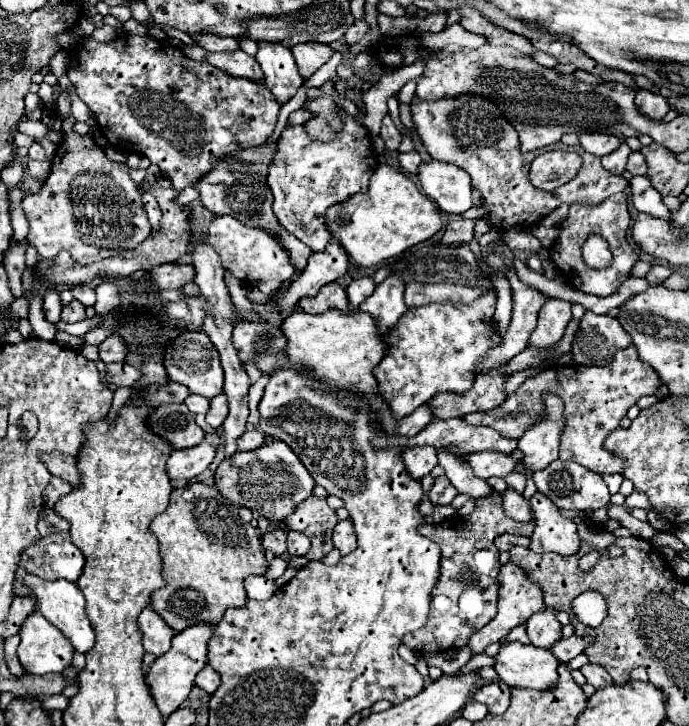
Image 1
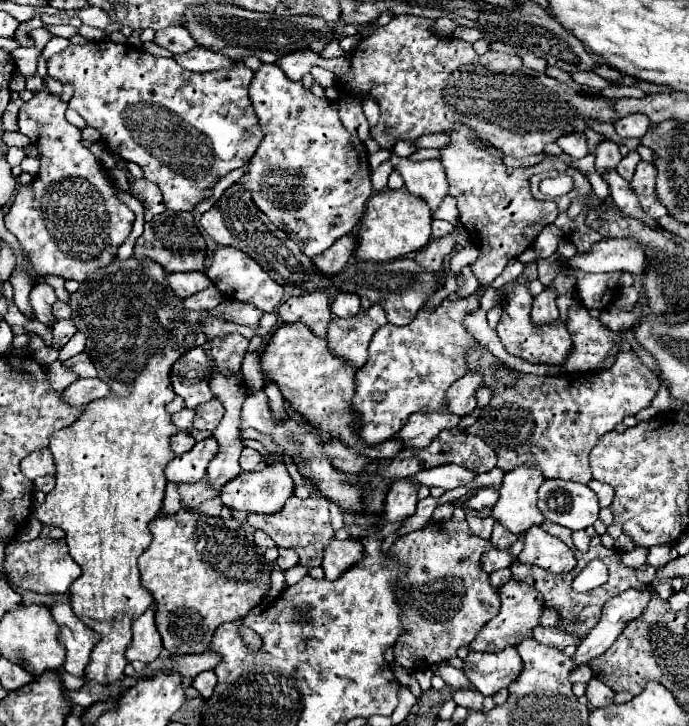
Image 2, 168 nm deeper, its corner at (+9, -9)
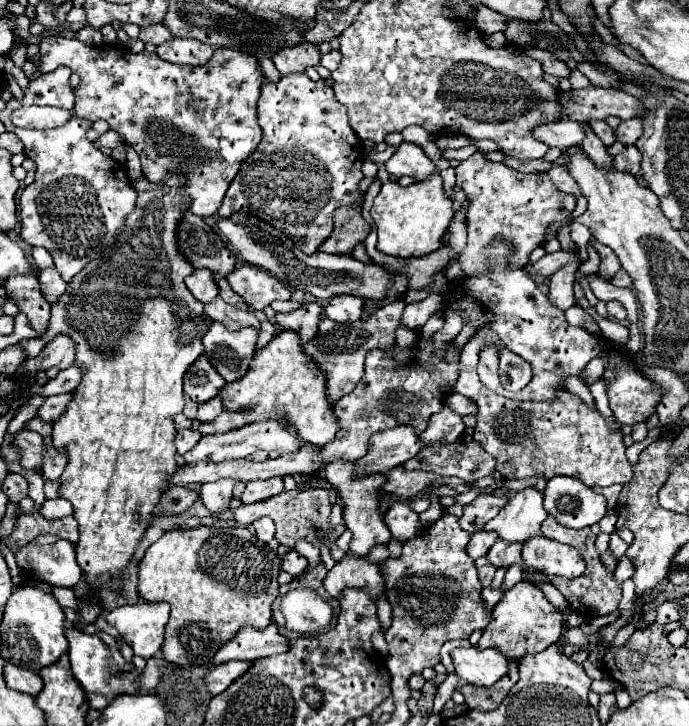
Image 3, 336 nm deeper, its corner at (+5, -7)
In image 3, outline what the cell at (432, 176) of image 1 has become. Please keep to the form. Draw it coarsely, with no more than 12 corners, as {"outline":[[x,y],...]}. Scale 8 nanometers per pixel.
{"outline":[[402,142],[386,162],[394,176],[426,180],[434,162],[420,146]]}

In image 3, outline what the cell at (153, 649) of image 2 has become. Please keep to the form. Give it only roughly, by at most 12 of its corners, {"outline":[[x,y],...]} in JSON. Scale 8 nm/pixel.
{"outline":[[170,604],[114,608],[104,620],[136,656],[160,652]]}

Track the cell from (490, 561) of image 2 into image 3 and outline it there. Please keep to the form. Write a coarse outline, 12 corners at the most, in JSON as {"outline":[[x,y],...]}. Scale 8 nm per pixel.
{"outline":[[478,558],[476,570],[480,572],[482,588],[488,588],[496,568],[486,560]]}

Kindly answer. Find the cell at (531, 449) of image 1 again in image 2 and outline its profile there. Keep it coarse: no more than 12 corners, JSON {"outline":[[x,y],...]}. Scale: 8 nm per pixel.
{"outline":[[538,466],[506,472],[492,516],[514,534],[542,524]]}

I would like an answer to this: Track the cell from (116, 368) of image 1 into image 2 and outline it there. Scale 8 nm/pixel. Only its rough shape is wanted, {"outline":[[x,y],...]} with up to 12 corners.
{"outline":[[78,378],[64,390],[72,406],[86,406],[110,394],[100,378]]}

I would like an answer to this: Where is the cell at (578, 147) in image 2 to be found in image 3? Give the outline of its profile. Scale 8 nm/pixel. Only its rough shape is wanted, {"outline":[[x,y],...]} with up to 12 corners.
{"outline":[[574,120],[536,126],[534,138],[548,148],[580,146],[584,128]]}

